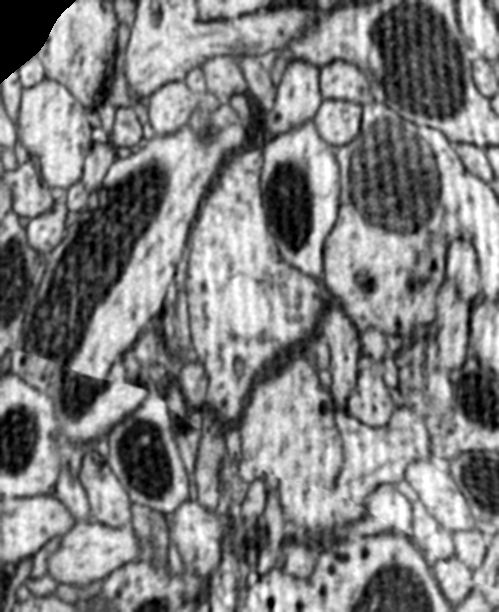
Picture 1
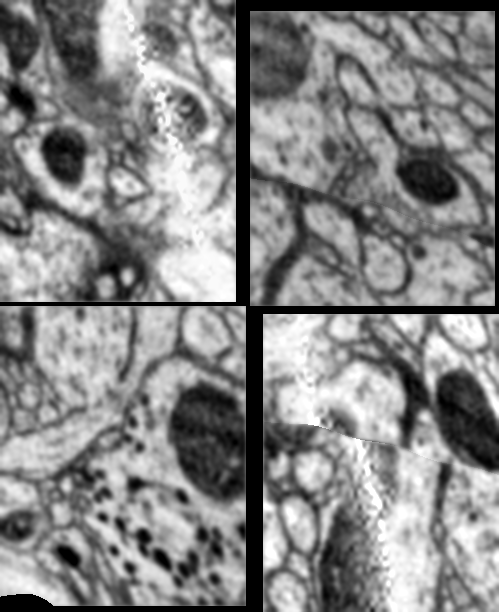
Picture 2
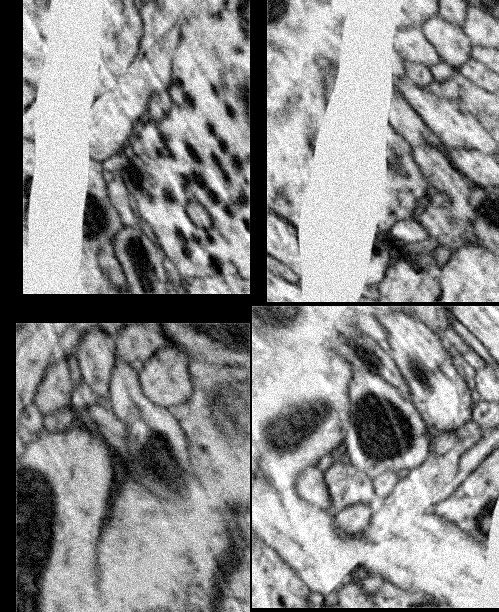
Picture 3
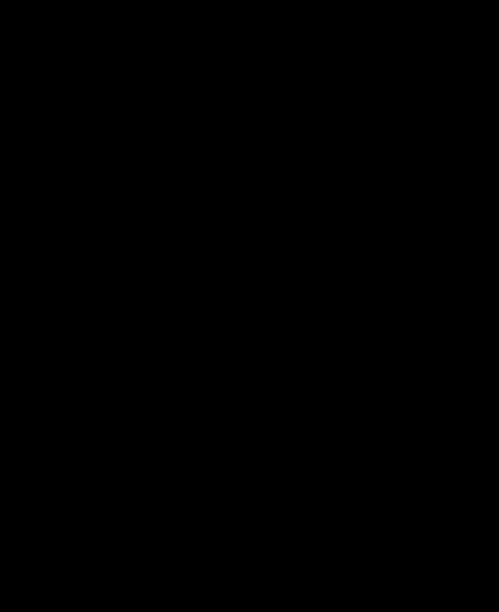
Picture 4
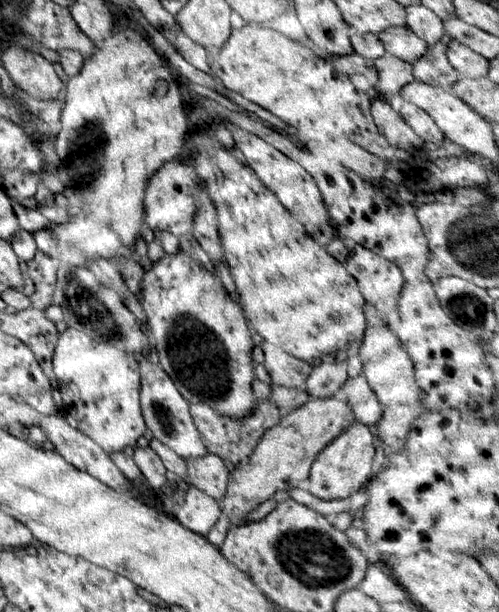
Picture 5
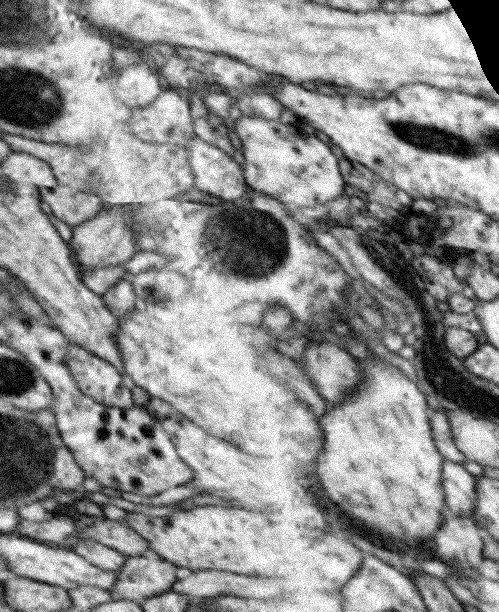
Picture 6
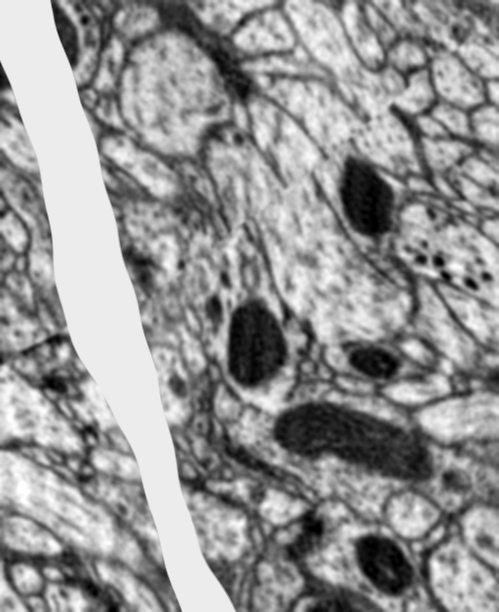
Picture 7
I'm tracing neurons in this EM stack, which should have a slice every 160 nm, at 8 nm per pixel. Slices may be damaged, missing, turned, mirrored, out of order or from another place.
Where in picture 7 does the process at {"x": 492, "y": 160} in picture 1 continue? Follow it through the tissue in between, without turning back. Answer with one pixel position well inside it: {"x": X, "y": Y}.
{"x": 493, "y": 125}

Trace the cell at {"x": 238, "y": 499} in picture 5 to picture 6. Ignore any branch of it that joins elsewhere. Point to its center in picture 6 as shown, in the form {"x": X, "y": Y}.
{"x": 105, "y": 240}

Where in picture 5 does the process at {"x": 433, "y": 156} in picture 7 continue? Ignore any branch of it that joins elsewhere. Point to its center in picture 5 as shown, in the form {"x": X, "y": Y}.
{"x": 392, "y": 73}

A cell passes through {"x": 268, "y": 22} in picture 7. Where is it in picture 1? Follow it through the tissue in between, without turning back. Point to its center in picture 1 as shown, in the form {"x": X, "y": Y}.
{"x": 338, "y": 122}

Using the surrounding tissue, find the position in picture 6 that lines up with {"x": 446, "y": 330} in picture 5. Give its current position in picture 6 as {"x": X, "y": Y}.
{"x": 21, "y": 341}

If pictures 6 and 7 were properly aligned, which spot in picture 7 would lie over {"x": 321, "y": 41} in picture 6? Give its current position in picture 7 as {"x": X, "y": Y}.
{"x": 55, "y": 506}

